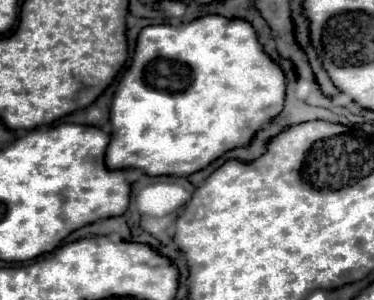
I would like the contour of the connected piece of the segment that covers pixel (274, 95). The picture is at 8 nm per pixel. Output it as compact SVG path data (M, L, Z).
M202 16L178 26L146 26L138 34L132 62L112 98L112 134L106 148L106 168L136 168L148 176L190 176L204 170L224 152L246 146L256 130L280 114L284 94L284 72L268 58L246 20Z

